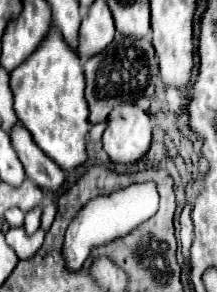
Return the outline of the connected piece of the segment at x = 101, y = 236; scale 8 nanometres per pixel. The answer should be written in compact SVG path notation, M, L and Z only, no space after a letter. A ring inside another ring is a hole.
M137 182L129 184L125 188L119 188L111 194L97 196L89 200L73 218L65 232L65 244L63 244L63 256L67 260L67 266L71 270L79 270L83 262L90 257L91 249L114 240L117 237L124 236L149 220L157 212L159 204L159 194L157 194L157 184L155 182Z

